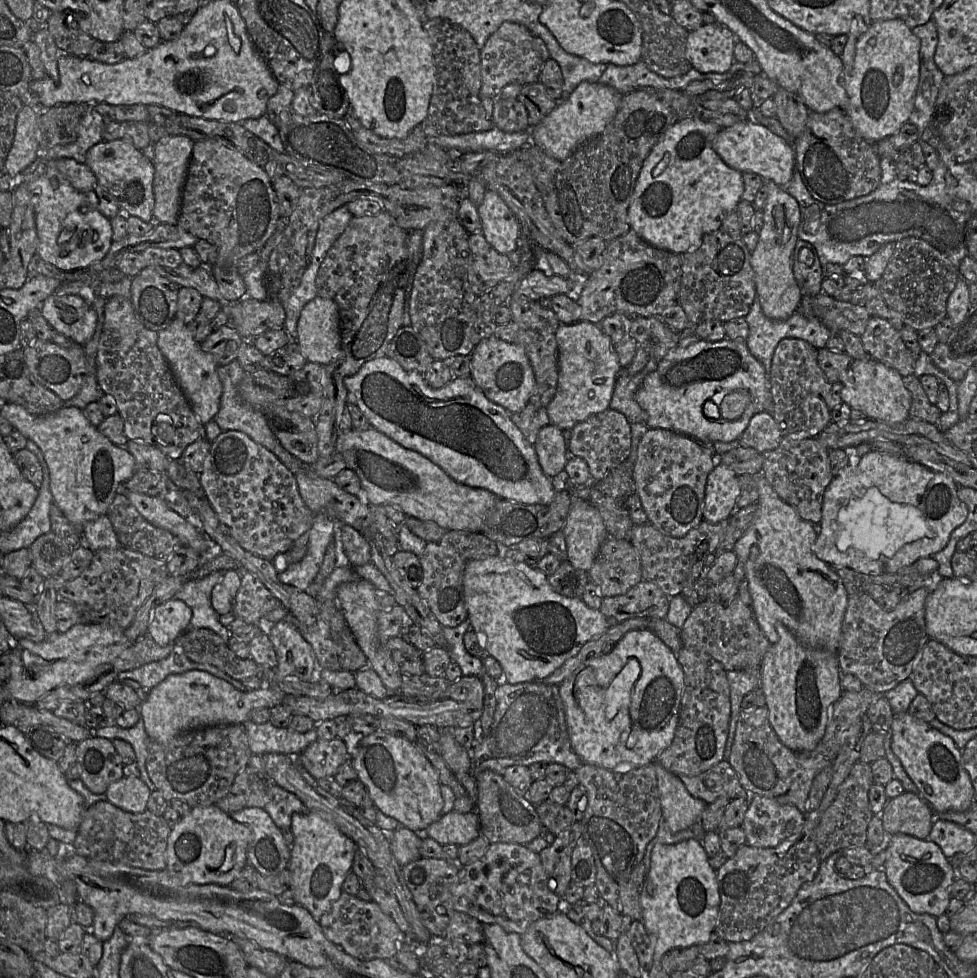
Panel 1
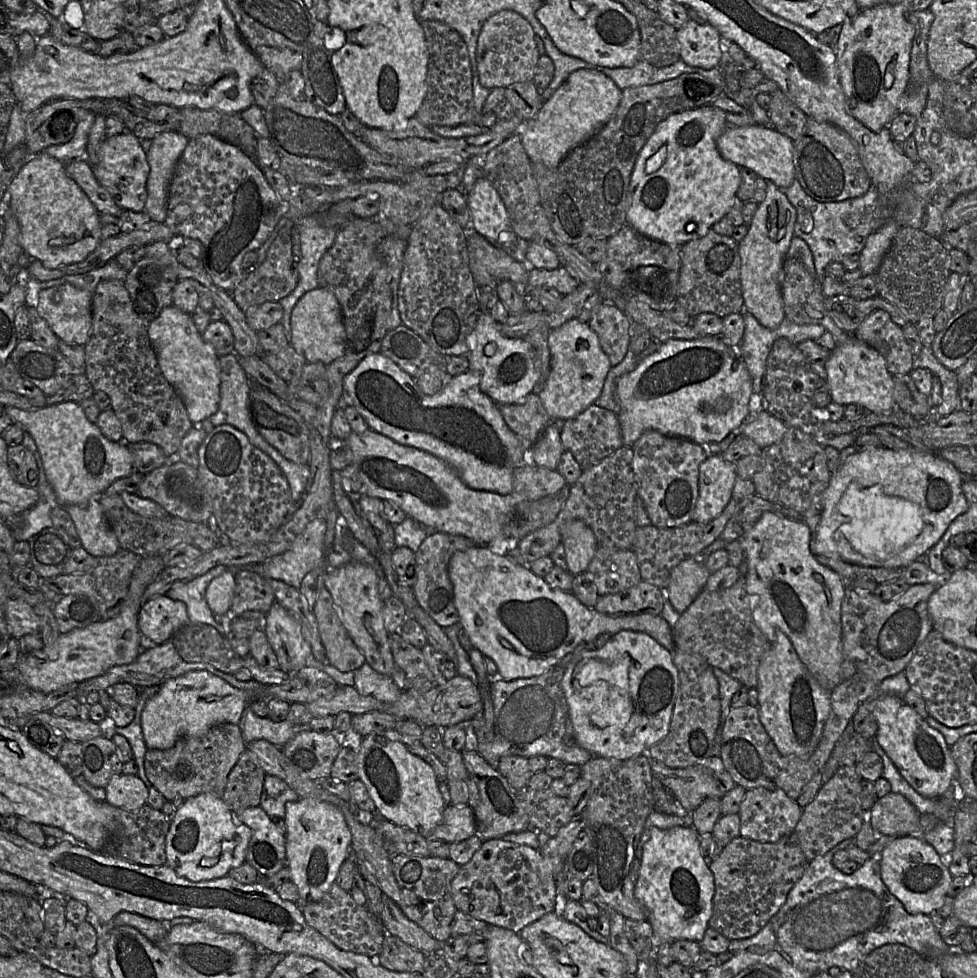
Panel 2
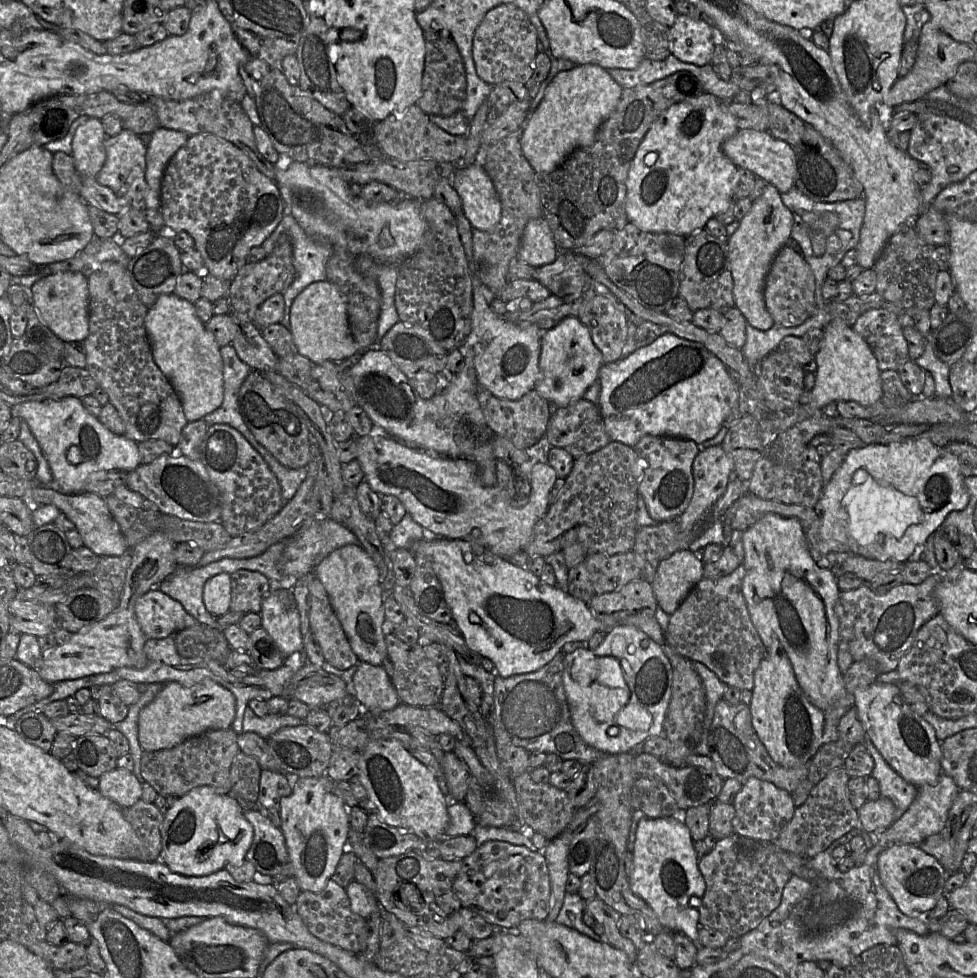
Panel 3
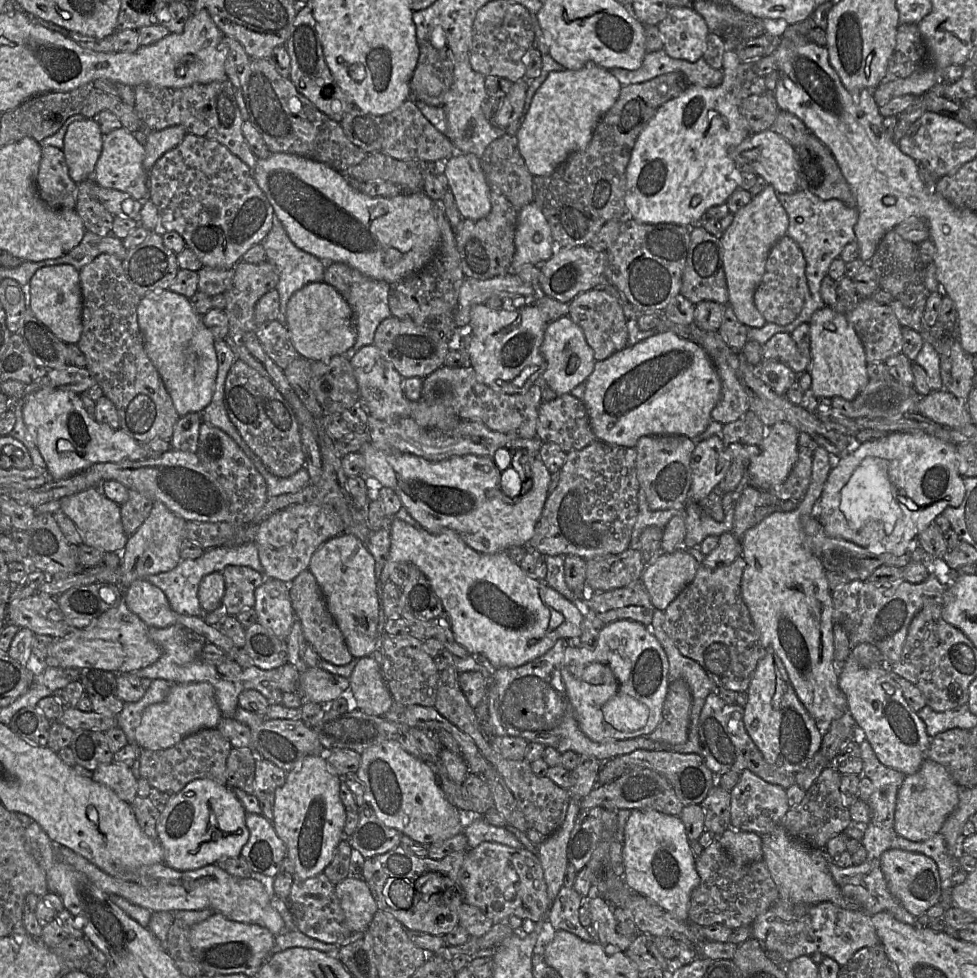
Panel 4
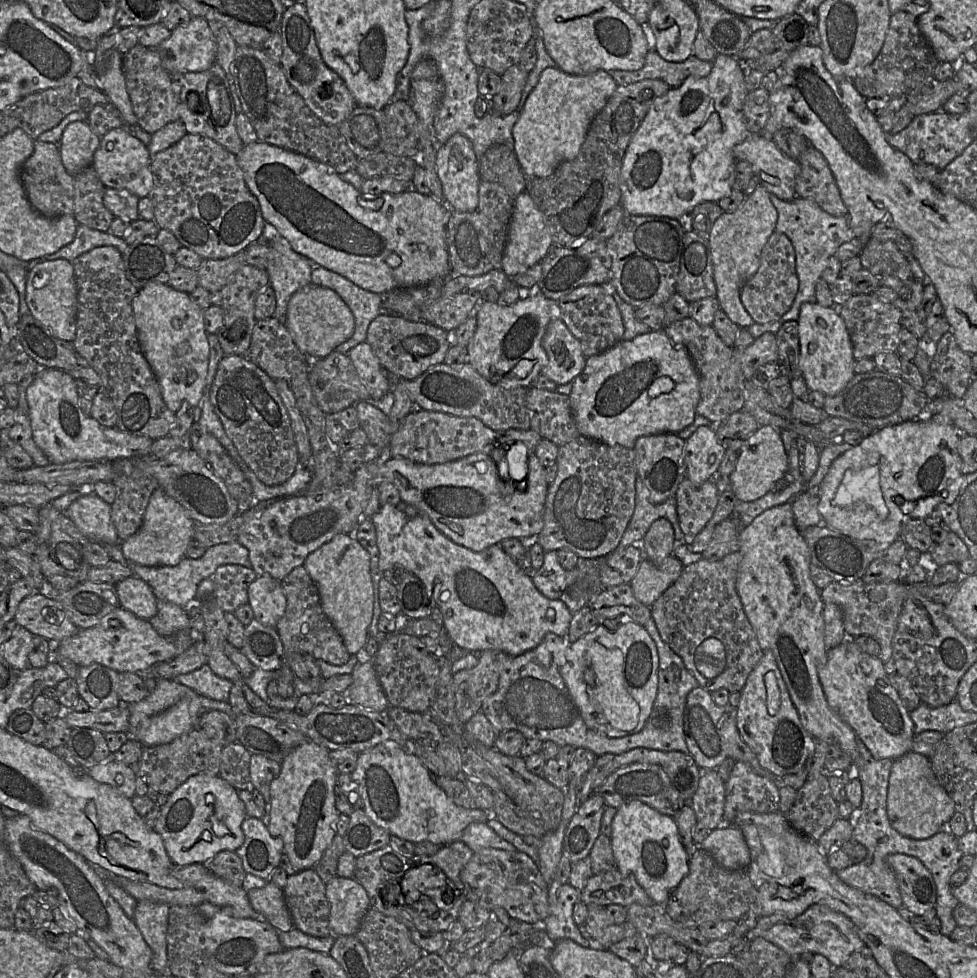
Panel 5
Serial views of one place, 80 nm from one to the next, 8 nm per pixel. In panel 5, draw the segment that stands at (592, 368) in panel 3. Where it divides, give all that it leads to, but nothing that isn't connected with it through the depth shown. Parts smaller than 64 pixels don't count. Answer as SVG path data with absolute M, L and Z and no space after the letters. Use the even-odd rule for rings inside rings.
M553 318L542 338L548 358L541 374L557 385L571 383L584 369L584 356L579 340L560 318Z

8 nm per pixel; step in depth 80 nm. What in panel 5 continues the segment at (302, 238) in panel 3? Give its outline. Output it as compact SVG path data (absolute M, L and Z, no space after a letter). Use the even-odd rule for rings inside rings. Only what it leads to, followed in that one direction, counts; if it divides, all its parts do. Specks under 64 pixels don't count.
M265 224L263 235L258 241L268 242L271 248L266 270L269 274L269 285L276 297L273 317L286 325L288 302L295 292L311 284L314 264L295 252L289 242L277 234L270 224Z

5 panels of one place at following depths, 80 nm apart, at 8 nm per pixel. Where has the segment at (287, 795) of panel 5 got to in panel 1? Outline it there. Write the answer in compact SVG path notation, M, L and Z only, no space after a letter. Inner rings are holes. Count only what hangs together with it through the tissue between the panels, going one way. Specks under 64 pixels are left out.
M313 811L294 813L291 831L294 839L288 865L291 872L290 888L296 904L305 908L318 922L342 892L342 883L352 871L356 843L342 833L333 821Z

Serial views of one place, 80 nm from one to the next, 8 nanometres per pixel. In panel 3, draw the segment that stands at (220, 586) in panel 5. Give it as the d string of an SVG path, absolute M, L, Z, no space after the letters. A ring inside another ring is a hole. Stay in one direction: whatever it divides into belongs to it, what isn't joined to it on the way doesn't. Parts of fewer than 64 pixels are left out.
M240 569L231 577L231 598L229 610L241 613L260 613L263 599L274 585L261 573Z

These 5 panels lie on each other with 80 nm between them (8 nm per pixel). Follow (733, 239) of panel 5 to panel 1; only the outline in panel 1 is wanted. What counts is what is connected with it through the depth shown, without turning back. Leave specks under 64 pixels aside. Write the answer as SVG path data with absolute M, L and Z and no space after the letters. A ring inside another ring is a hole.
M764 180L767 199L763 208L764 222L759 231L750 263L754 272L756 295L764 315L772 320L786 320L797 311L803 296L792 273L792 254L800 224L800 208L795 198L771 180Z

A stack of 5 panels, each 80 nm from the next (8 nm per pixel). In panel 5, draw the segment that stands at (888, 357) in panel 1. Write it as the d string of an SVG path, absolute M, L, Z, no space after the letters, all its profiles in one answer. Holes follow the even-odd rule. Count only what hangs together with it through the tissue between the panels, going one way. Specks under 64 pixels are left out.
M855 293L847 302L838 308L853 344L856 360L873 358L880 352L896 352L900 343L900 315L892 303L879 300L873 294Z

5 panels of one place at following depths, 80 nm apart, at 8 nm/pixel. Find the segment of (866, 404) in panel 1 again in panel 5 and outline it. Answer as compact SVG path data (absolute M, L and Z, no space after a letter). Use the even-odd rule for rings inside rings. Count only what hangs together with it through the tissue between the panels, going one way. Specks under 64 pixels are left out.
M805 302L800 307L798 323L799 367L809 391L825 395L841 392L855 375L853 344L838 308L824 307L817 302Z

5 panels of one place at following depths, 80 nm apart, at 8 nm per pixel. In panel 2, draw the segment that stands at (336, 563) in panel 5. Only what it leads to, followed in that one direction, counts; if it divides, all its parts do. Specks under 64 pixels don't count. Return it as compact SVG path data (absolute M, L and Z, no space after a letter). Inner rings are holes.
M355 562L328 569L325 587L331 593L338 615L366 662L378 673L390 676L396 666L385 629L377 571L368 564Z

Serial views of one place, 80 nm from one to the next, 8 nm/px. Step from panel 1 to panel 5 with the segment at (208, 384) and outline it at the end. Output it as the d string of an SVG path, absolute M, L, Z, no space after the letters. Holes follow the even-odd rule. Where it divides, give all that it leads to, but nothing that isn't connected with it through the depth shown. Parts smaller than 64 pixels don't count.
M149 283L134 297L133 313L141 351L157 378L167 407L175 413L183 402L198 406L206 392L210 351L203 311L189 294L168 284Z

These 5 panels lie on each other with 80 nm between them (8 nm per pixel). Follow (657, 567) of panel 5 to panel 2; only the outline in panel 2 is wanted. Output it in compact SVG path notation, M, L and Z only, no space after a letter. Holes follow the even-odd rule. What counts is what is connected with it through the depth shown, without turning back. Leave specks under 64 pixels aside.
M699 558L683 560L671 571L669 585L665 591L666 600L682 614L705 589L710 574Z

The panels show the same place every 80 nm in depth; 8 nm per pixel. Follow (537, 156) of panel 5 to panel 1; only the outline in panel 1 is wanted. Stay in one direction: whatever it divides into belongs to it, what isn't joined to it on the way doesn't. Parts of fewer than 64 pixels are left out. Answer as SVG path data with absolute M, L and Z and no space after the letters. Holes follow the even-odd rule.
M581 82L539 124L531 127L530 139L551 157L564 160L604 130L619 108L622 97L621 92L600 82Z

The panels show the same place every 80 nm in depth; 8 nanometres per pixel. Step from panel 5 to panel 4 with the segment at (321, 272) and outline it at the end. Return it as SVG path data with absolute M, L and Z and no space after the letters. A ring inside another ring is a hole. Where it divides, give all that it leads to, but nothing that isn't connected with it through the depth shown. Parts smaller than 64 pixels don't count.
M327 263L323 282L331 285L340 293L354 314L357 338L354 346L344 354L350 360L363 346L373 345L378 325L384 319L392 316L388 304L390 284L366 277L344 263Z

